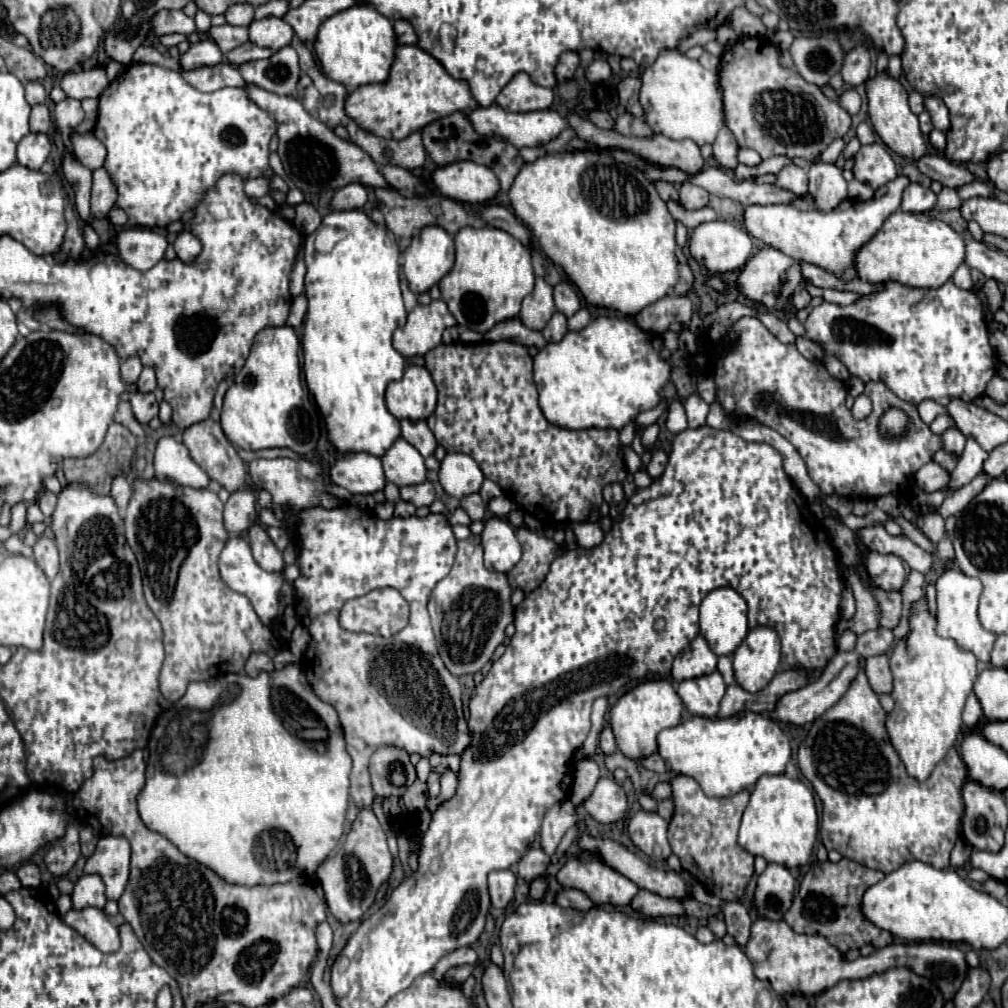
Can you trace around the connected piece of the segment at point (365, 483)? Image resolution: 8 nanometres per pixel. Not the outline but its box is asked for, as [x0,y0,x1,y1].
[329,453,385,493]

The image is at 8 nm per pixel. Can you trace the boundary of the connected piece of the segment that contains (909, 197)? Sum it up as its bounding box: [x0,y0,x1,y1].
[901,183,935,213]

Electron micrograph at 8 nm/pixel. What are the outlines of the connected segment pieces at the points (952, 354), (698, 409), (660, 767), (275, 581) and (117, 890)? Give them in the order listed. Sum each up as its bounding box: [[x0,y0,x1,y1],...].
[[805,281,997,405],[685,395,709,429],[639,753,667,773],[219,537,283,625],[83,837,131,901]]

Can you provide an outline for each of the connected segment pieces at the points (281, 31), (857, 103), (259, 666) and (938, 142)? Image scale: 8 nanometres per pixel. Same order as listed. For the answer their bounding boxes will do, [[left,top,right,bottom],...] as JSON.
[[249,17,293,51],[837,89,861,115],[245,653,273,677],[928,129,946,151]]

